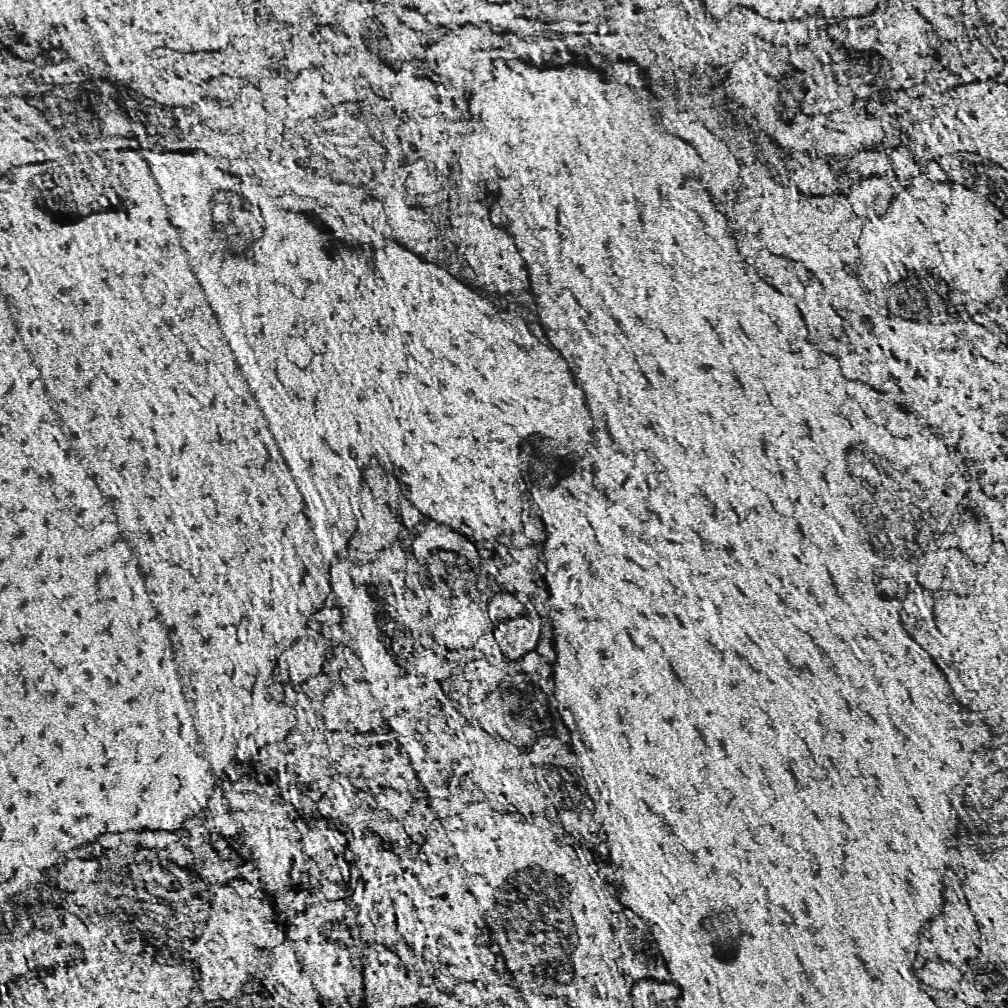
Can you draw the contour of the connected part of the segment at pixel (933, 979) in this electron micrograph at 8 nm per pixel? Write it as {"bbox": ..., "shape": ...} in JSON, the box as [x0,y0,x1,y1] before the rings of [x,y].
{"bbox":[919,960,963,990],"shape":[[[937,960],[933,962],[929,968],[923,968],[919,972],[919,980],[925,984],[925,986],[933,986],[937,990],[949,990],[953,988],[959,980],[963,978],[961,970],[957,966],[953,966],[951,962],[943,962],[943,960]]]}

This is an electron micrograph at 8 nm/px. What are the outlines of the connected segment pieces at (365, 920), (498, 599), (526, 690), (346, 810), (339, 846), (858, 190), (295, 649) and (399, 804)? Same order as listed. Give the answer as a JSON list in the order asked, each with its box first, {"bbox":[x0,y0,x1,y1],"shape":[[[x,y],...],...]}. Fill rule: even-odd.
[{"bbox":[349,830,441,978],"shape":[[[365,830],[365,834],[355,836],[353,842],[349,844],[351,850],[351,858],[355,868],[359,870],[359,880],[353,888],[351,894],[351,910],[357,914],[357,922],[361,926],[361,936],[365,942],[383,942],[385,946],[389,946],[405,964],[415,964],[419,968],[423,968],[427,974],[431,974],[433,978],[437,978],[441,972],[429,964],[419,962],[419,958],[415,958],[415,954],[407,948],[407,944],[401,940],[401,936],[395,930],[395,914],[391,908],[391,898],[389,898],[389,882],[401,874],[403,870],[407,870],[413,862],[411,854],[407,850],[397,848],[391,840],[381,838],[379,834],[373,834],[369,830]]]},{"bbox":[487,592,525,622],"shape":[[[499,592],[491,604],[487,606],[487,614],[491,620],[495,622],[505,622],[505,620],[515,620],[525,616],[525,606],[521,600],[517,600],[513,594],[507,592]]]},{"bbox":[469,672,559,746],"shape":[[[517,672],[515,676],[503,674],[499,686],[495,686],[491,694],[481,698],[479,702],[469,702],[469,712],[487,734],[499,736],[501,740],[513,746],[531,746],[543,736],[557,734],[557,722],[559,722],[557,706],[553,706],[553,700],[525,672]],[[521,706],[523,706],[523,718],[521,718]]]},{"bbox":[317,772,359,820],"shape":[[[339,772],[339,774],[335,774],[335,778],[331,778],[327,794],[317,802],[319,814],[327,820],[345,818],[357,806],[359,806],[359,798],[355,796],[355,786],[353,786],[351,778],[343,772]]]},{"bbox":[303,828,347,866],"shape":[[[313,828],[303,836],[303,850],[317,866],[329,864],[335,856],[343,854],[345,848],[347,838],[335,828]]]},{"bbox":[849,176,891,220],"shape":[[[881,176],[865,178],[863,182],[853,184],[849,192],[851,212],[859,220],[871,220],[883,216],[889,208],[889,200],[891,200],[891,186]]]},{"bbox":[272,638,325,683],"shape":[[[301,638],[287,648],[275,665],[272,680],[276,683],[303,682],[309,676],[319,674],[325,654],[325,642],[321,638]]]},{"bbox":[377,786,409,818],"shape":[[[381,786],[379,792],[377,792],[377,802],[391,816],[401,818],[407,810],[409,798],[407,798],[407,792],[403,792],[403,790],[397,790],[397,788],[391,788],[391,786]]]}]

